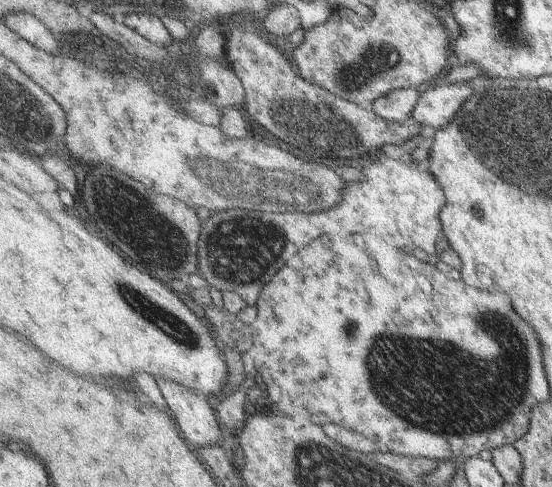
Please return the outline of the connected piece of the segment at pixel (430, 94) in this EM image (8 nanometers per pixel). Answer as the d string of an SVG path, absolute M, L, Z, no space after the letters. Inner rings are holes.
M465 83L435 85L433 89L421 91L413 117L425 127L446 128L475 93Z

